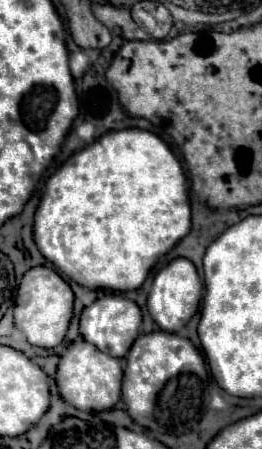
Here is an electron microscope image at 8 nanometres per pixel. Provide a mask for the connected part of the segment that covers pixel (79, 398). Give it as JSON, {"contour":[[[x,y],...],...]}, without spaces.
{"contour":[[[78,338],[68,346],[66,354],[60,358],[56,384],[60,388],[60,396],[78,410],[84,410],[84,412],[110,410],[120,400],[122,362],[110,354],[100,352],[98,348],[94,348],[94,344]]]}

